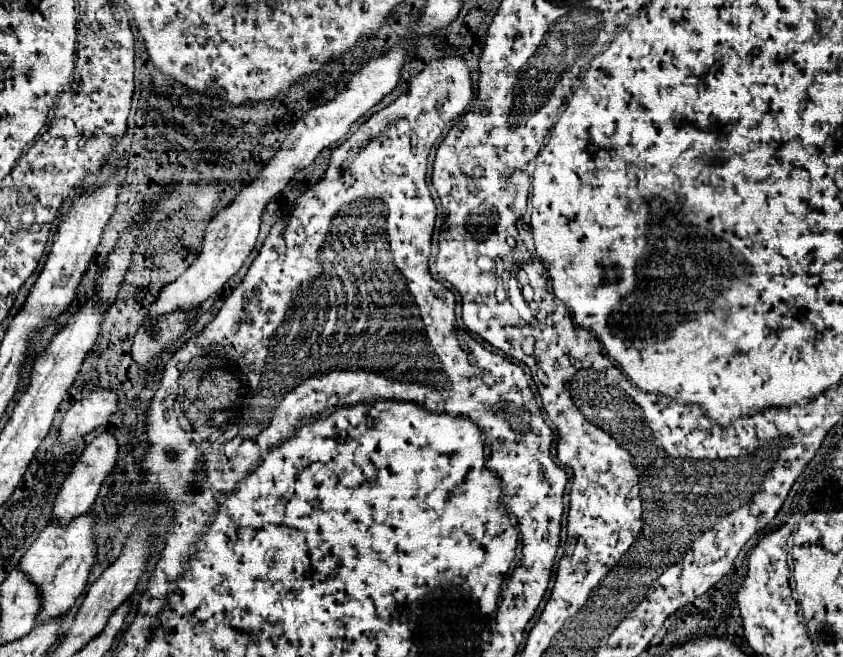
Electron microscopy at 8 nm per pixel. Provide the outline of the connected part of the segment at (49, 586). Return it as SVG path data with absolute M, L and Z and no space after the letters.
M91 511L75 517L65 525L61 521L53 521L39 533L39 537L21 557L19 569L31 577L31 581L41 589L43 595L37 623L45 623L57 615L63 615L83 593L91 565L95 565L95 537L91 537L91 525L95 525L95 517L91 517Z

